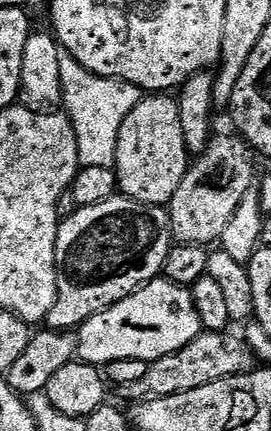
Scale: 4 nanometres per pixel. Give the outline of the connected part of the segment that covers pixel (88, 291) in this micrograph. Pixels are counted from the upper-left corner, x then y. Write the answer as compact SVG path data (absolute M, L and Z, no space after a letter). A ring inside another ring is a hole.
M118 196L103 204L82 206L69 218L60 219L57 227L57 299L47 322L55 330L79 328L91 316L119 304L141 286L153 281L165 269L167 256L173 250L173 225L166 207L143 204Z

